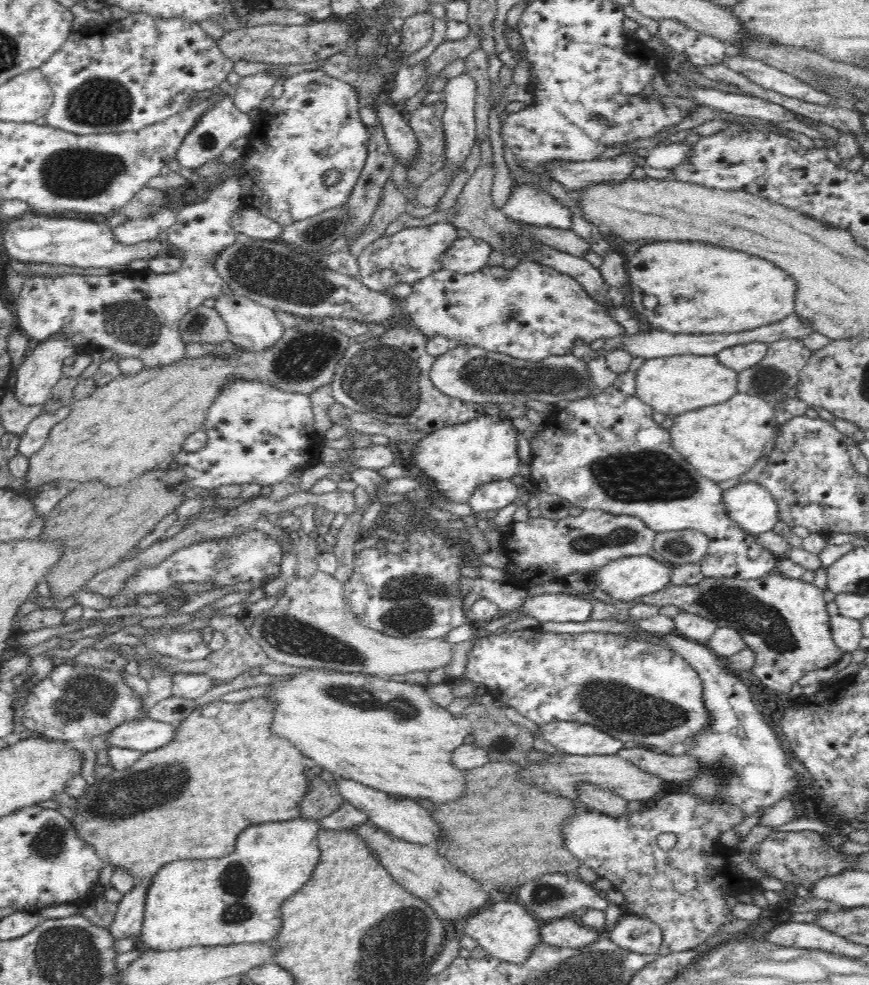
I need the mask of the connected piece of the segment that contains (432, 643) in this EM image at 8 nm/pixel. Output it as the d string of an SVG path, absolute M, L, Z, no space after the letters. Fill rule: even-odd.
M316 570L315 573L308 577L296 577L296 580L291 584L285 584L285 593L277 598L277 603L275 606L270 608L270 610L264 611L262 614L254 618L253 624L248 629L248 632L252 635L252 638L260 645L260 648L270 657L273 661L279 662L280 664L285 664L286 666L304 666L306 669L326 669L326 671L336 671L338 673L361 673L364 675L376 675L380 677L394 676L394 675L406 675L412 672L431 672L442 668L452 662L454 658L454 652L452 648L454 645L444 637L442 638L412 638L412 637L391 637L385 635L384 633L378 632L377 630L368 628L358 622L355 614L351 611L350 605L344 600L343 584L340 583L334 575L330 575Z

